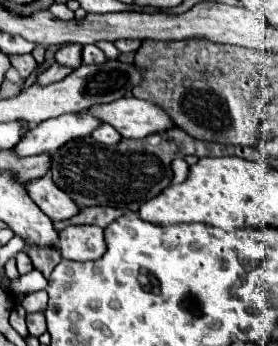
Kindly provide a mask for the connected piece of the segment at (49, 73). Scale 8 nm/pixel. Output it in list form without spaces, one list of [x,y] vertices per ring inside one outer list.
[[[54,62],[48,70],[44,70],[44,72],[38,76],[36,84],[52,84],[52,82],[58,82],[58,80],[66,78],[72,70],[74,70],[74,68],[66,68],[66,66],[60,66],[60,64]]]

